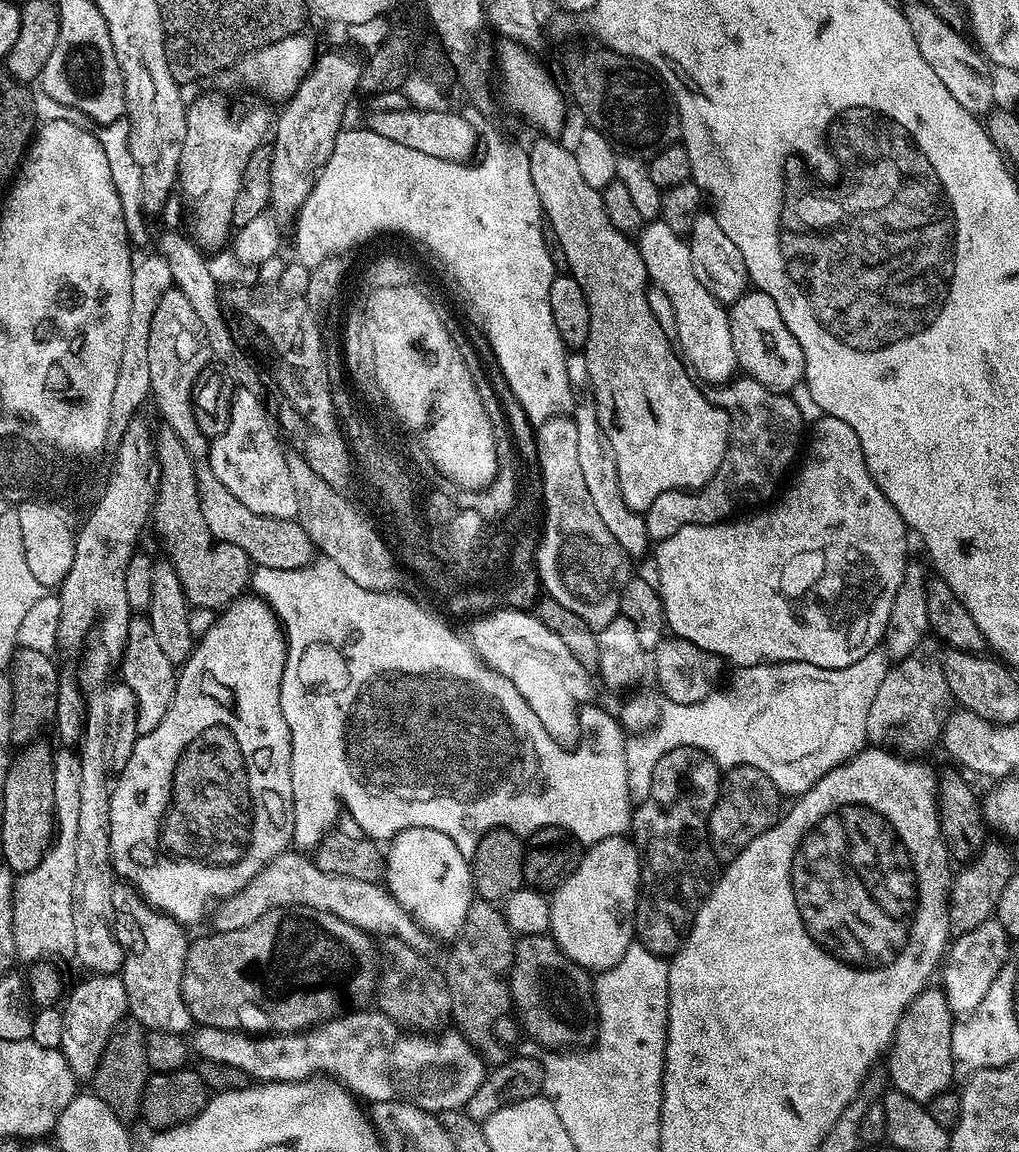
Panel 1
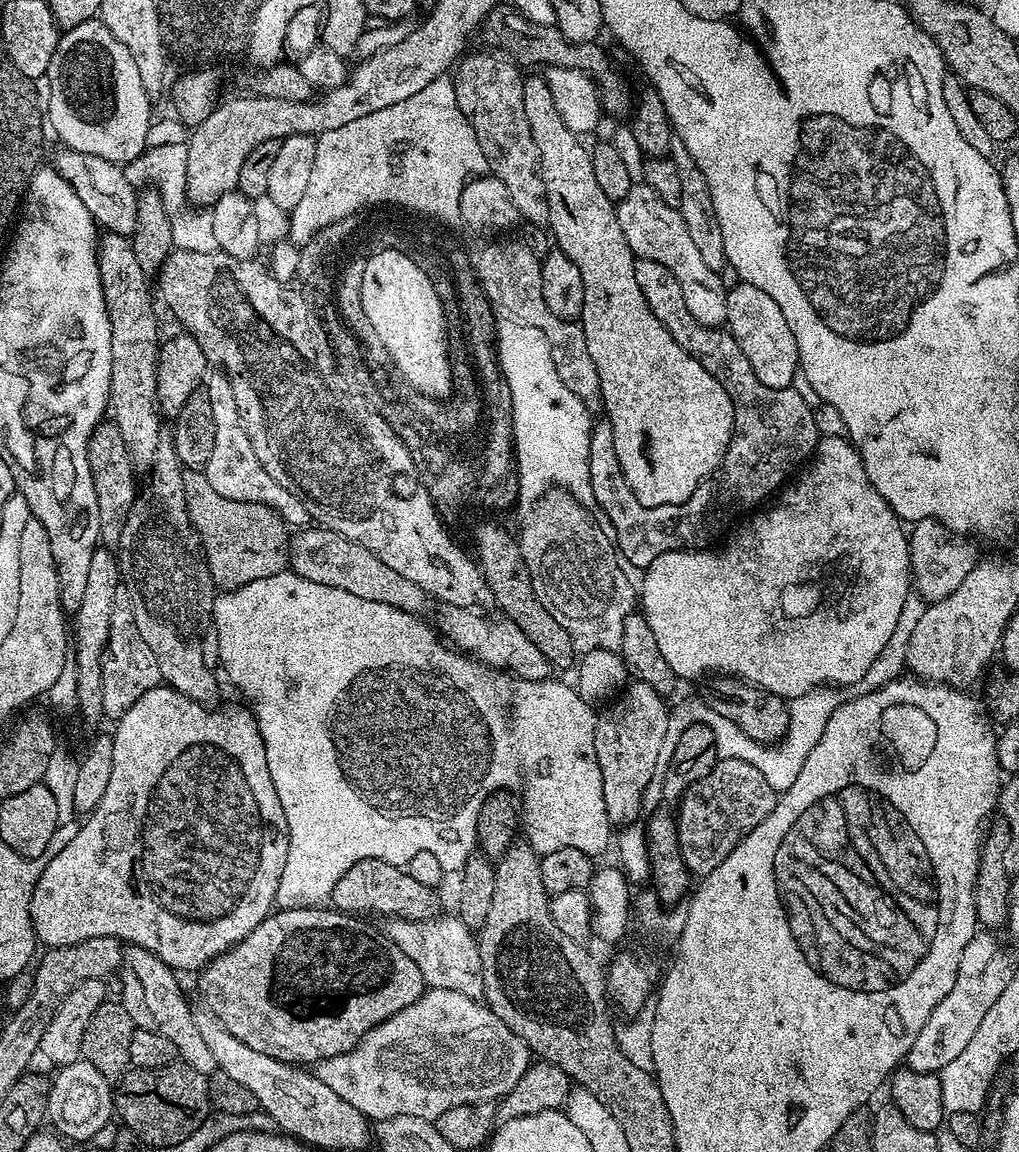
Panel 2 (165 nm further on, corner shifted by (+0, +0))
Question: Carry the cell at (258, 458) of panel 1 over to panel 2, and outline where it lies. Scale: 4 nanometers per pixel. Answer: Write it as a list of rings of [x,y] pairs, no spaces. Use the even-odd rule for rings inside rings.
[[[216,370],[207,377],[206,391],[210,394],[210,410],[214,414],[214,454],[210,454],[210,462],[205,464],[202,471],[222,494],[222,498],[234,498],[238,502],[258,502],[262,506],[270,506],[276,511],[284,523],[296,530],[303,530],[313,523],[313,518],[302,506],[302,502],[290,490],[278,486],[270,474],[258,462],[257,447],[250,442],[248,431],[244,423],[240,421],[238,406],[234,402],[234,390],[227,375],[223,371]]]

